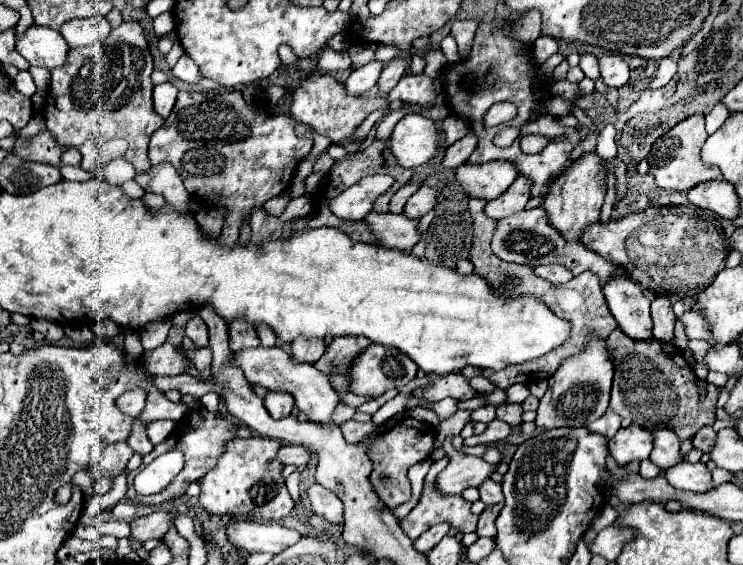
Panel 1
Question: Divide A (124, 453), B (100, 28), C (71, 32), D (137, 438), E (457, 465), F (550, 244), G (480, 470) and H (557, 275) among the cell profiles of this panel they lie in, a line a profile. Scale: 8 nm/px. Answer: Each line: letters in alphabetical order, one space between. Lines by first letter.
A
B C
D
E G
F
H

